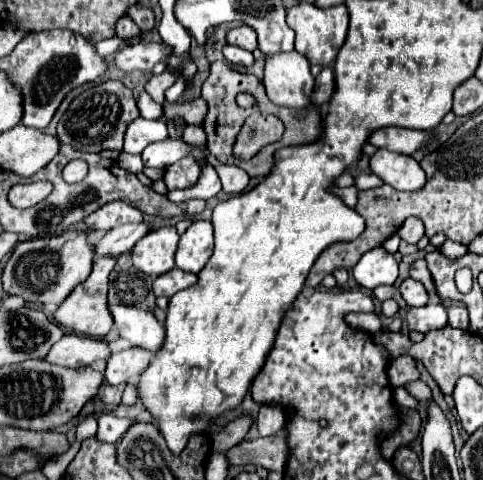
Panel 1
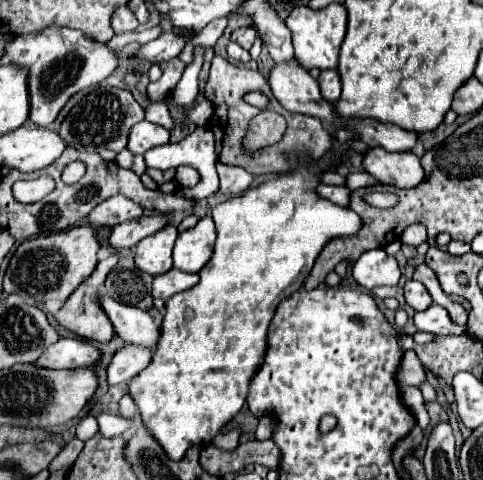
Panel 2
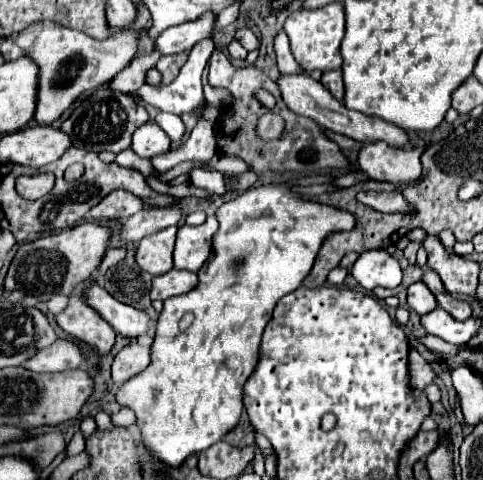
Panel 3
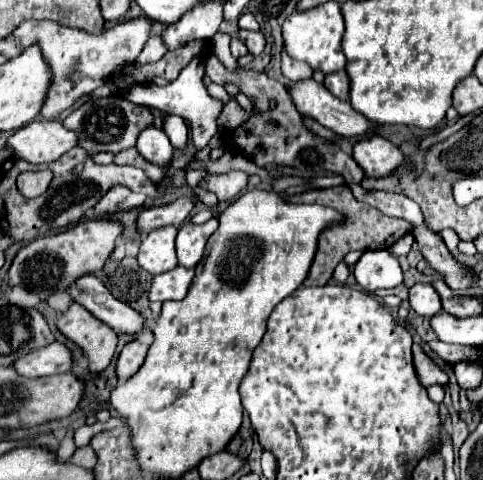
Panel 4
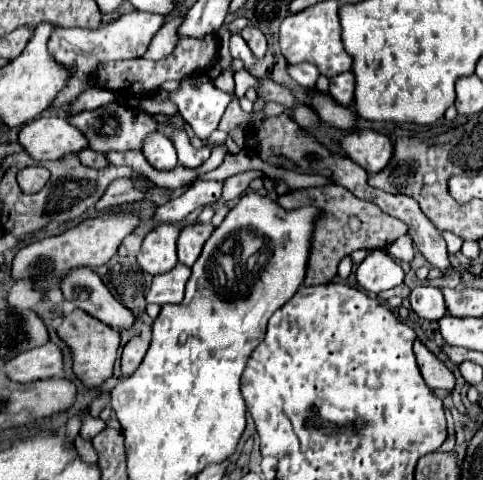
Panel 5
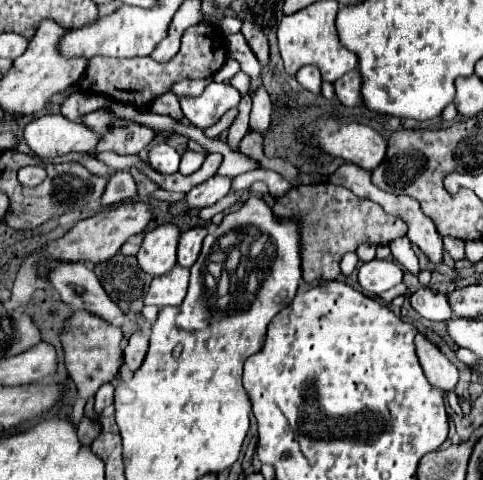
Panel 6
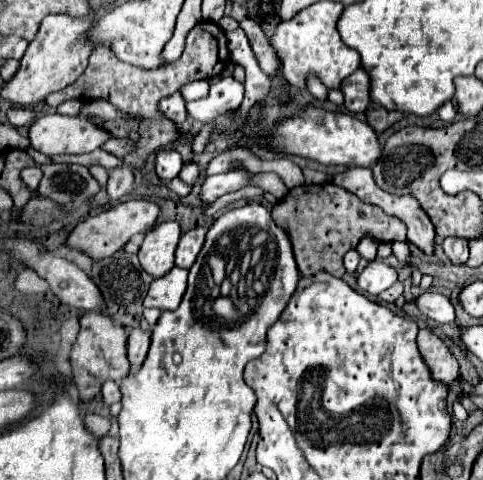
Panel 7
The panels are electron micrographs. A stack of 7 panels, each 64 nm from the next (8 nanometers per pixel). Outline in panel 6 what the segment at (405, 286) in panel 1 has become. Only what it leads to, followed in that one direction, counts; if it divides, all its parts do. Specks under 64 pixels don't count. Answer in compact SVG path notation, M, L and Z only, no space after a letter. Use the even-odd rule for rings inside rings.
M420 288L418 292L414 292L410 304L426 320L448 322L452 318L452 308L448 304L448 298L430 288Z

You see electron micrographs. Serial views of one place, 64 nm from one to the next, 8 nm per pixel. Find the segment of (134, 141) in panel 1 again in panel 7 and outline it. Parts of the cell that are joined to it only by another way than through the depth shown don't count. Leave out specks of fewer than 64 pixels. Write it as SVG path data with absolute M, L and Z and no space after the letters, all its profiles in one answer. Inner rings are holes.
M160 150L156 156L156 174L160 180L174 180L180 174L182 158L176 150Z

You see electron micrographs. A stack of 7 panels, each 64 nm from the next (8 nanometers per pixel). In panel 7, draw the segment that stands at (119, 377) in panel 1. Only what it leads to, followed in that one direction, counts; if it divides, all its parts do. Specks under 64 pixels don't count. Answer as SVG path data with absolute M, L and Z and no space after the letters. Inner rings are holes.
M134 328L128 336L128 360L134 366L134 370L142 366L148 348L150 348L150 332L142 328Z

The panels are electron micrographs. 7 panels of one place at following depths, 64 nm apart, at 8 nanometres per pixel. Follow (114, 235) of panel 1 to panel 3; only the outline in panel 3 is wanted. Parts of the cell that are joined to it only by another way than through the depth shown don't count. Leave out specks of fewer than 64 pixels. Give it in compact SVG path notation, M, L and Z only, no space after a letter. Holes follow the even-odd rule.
M178 206L168 208L144 208L136 216L130 216L122 224L122 240L138 244L144 236L158 232L166 226L176 226L182 218L182 210Z

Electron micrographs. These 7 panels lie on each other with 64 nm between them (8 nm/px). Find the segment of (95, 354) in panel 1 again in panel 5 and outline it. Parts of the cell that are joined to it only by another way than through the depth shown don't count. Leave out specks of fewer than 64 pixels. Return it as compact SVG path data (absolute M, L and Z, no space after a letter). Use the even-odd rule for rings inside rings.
M48 342L44 346L32 348L28 352L18 354L16 358L8 360L4 364L2 372L12 382L34 382L44 378L60 378L64 376L64 364L62 364L62 352L54 342Z

